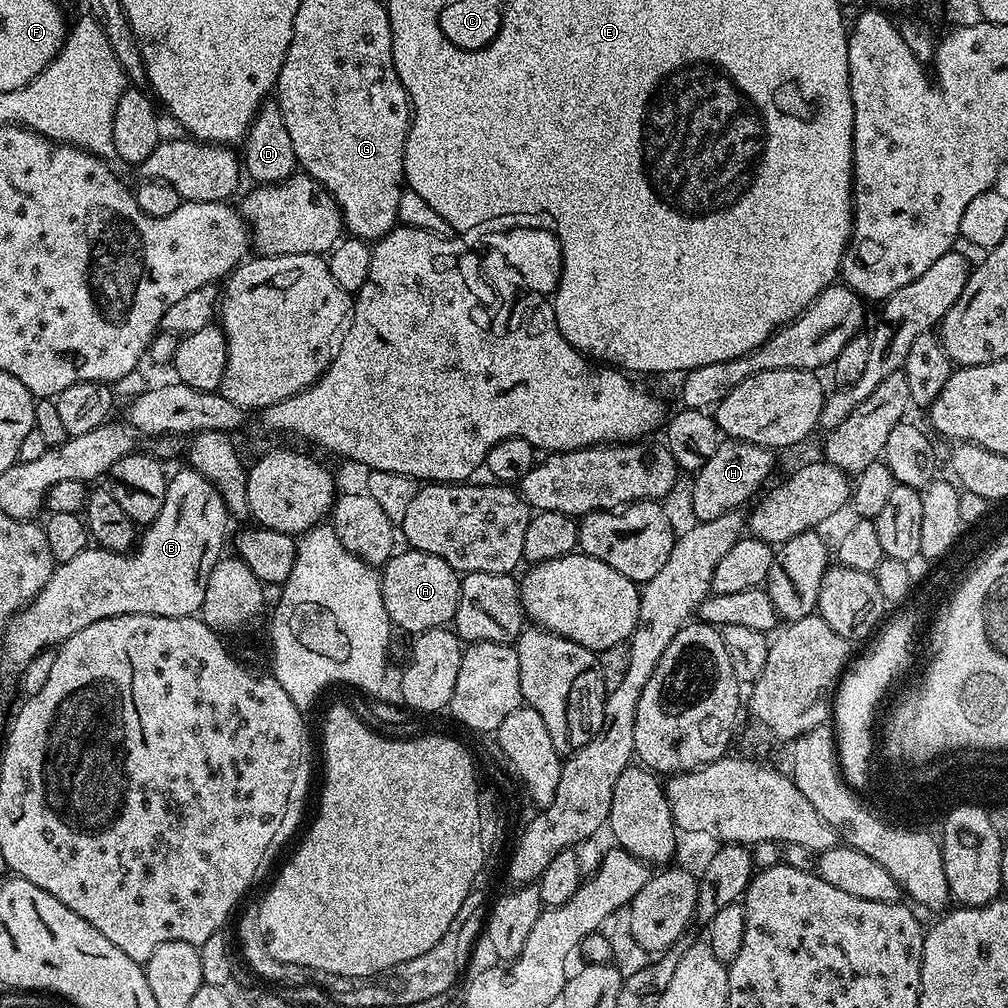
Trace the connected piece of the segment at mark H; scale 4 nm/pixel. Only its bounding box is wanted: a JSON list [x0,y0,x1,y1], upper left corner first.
[692,439,777,521]

